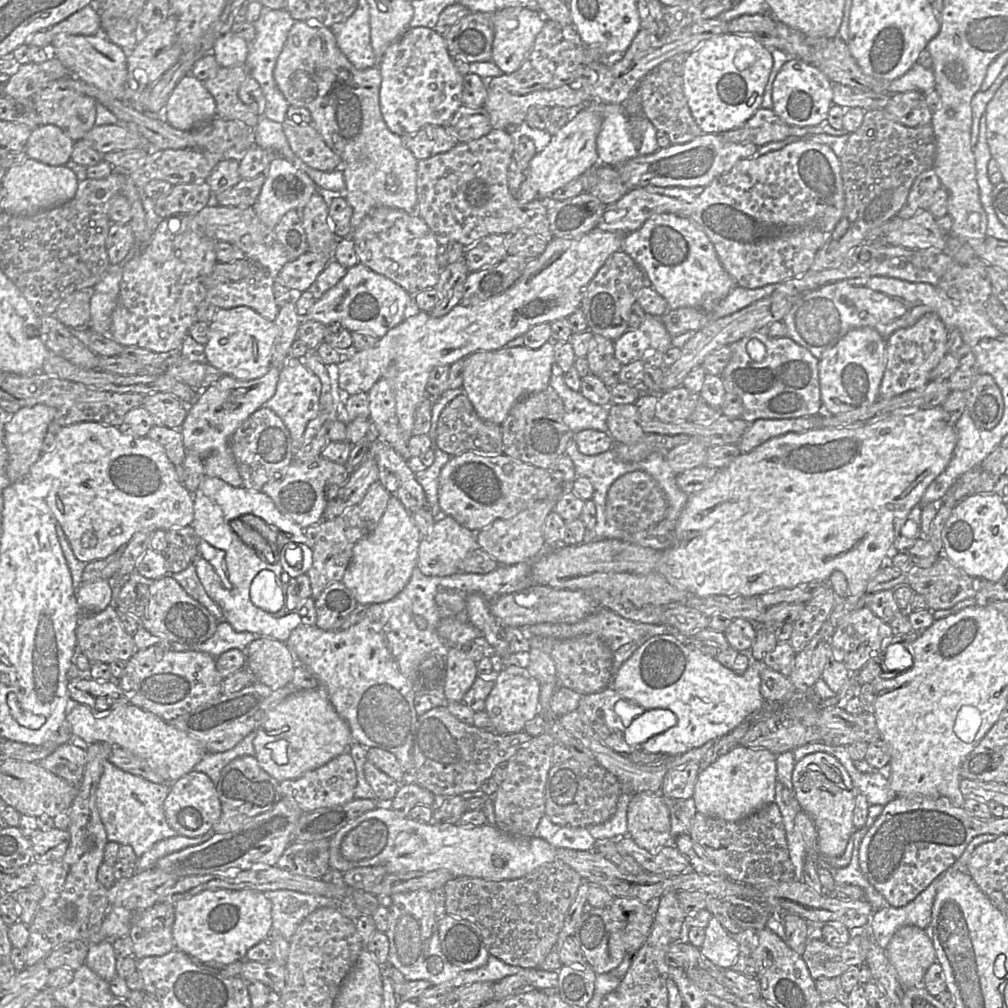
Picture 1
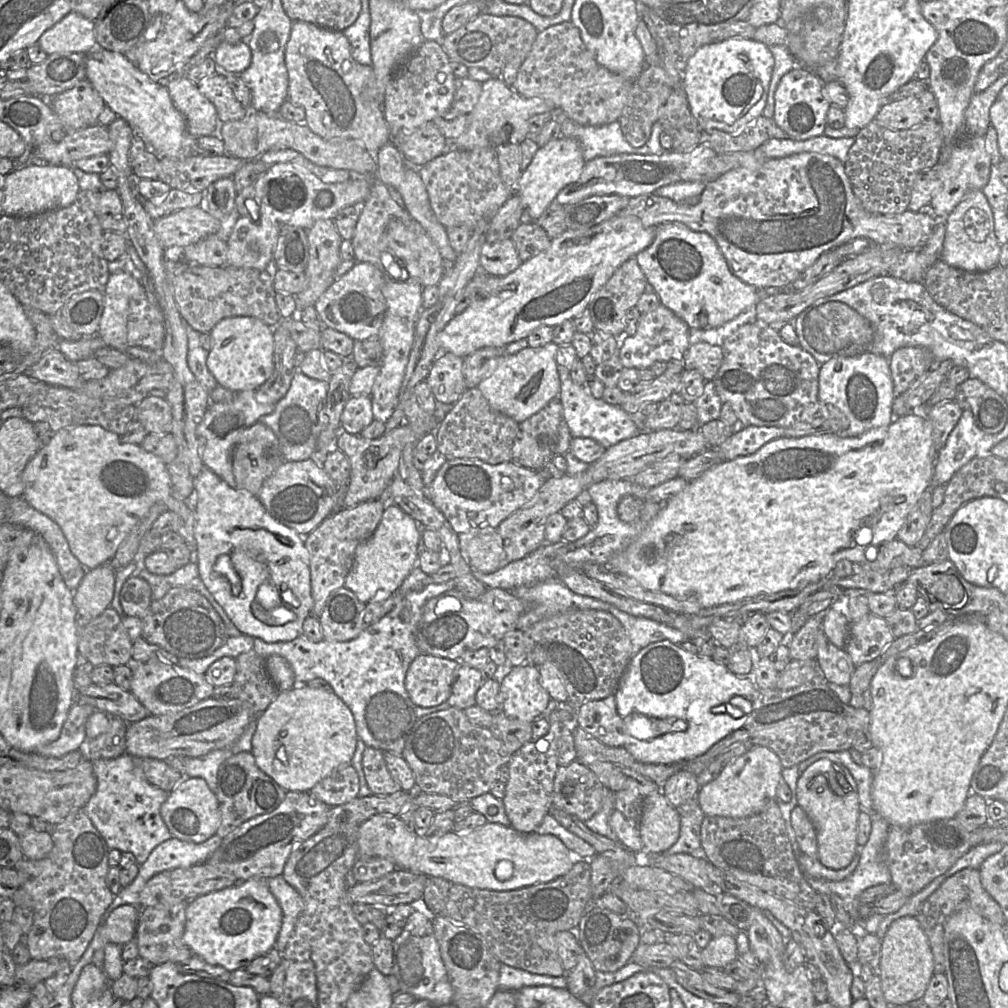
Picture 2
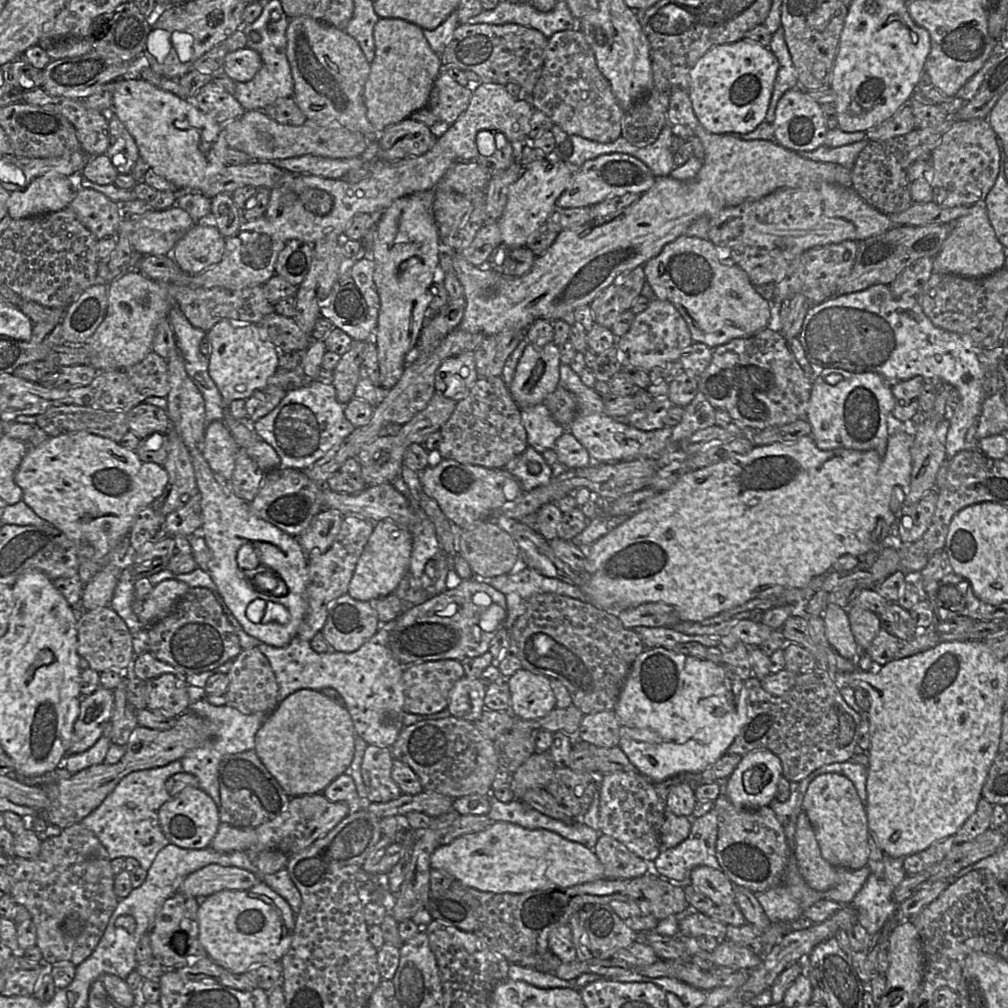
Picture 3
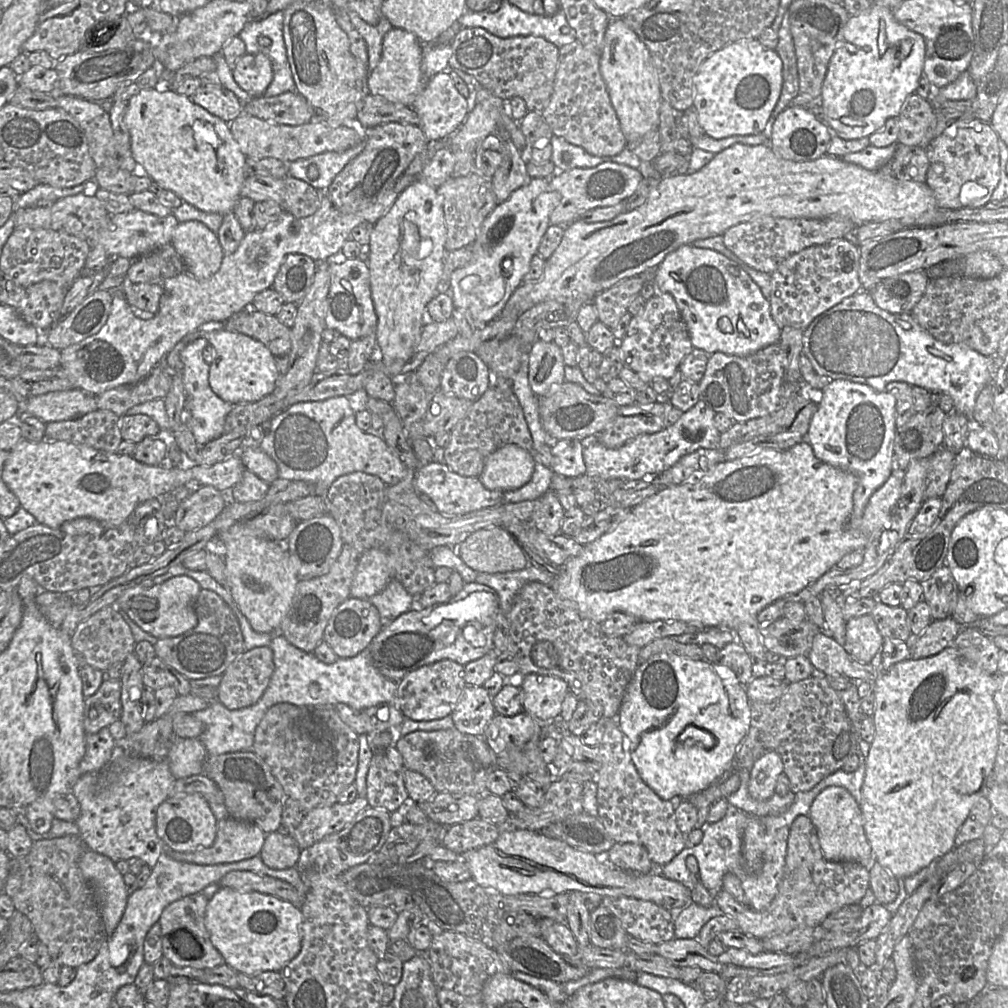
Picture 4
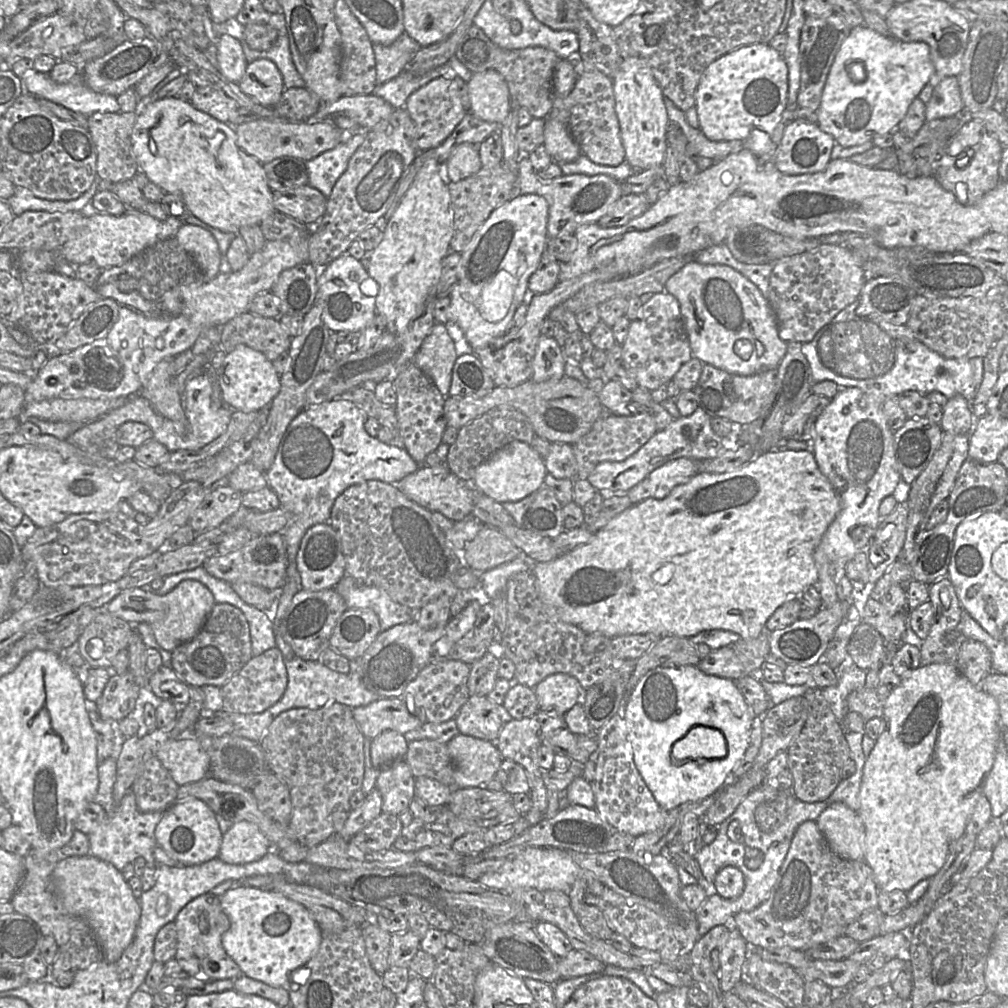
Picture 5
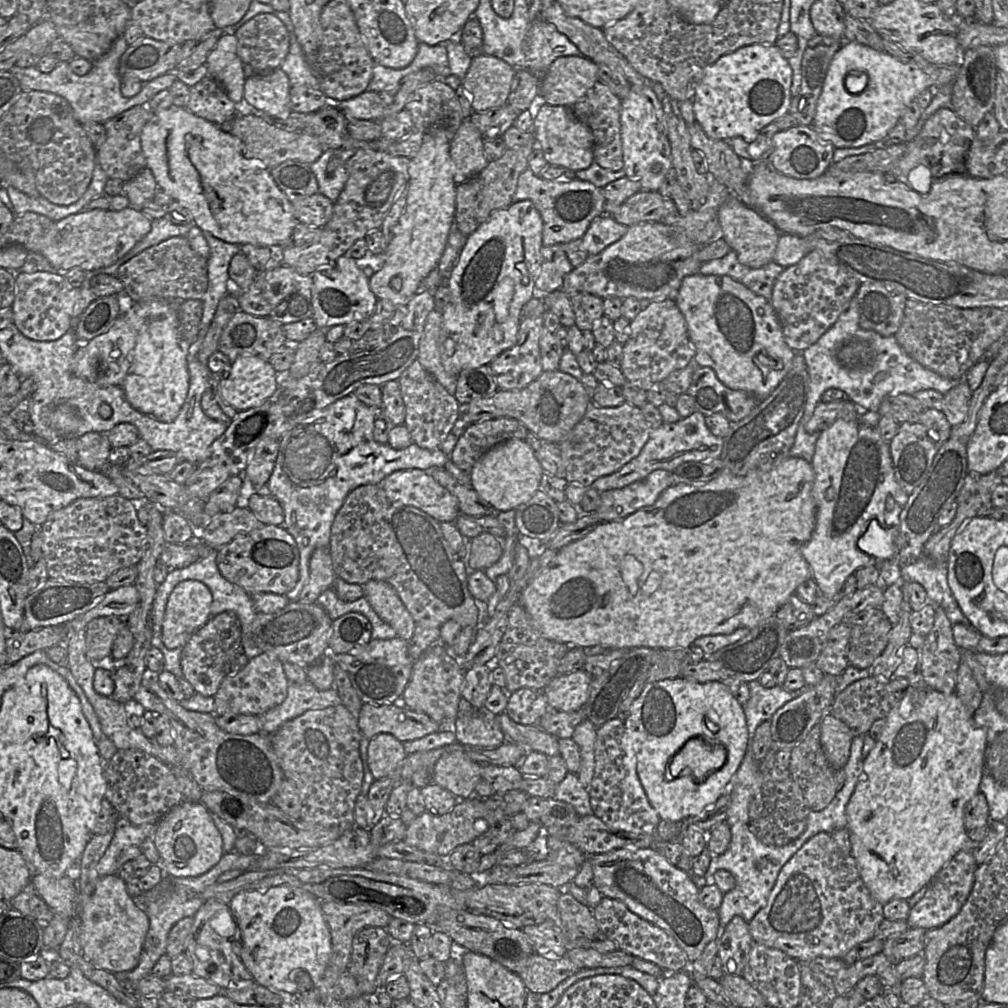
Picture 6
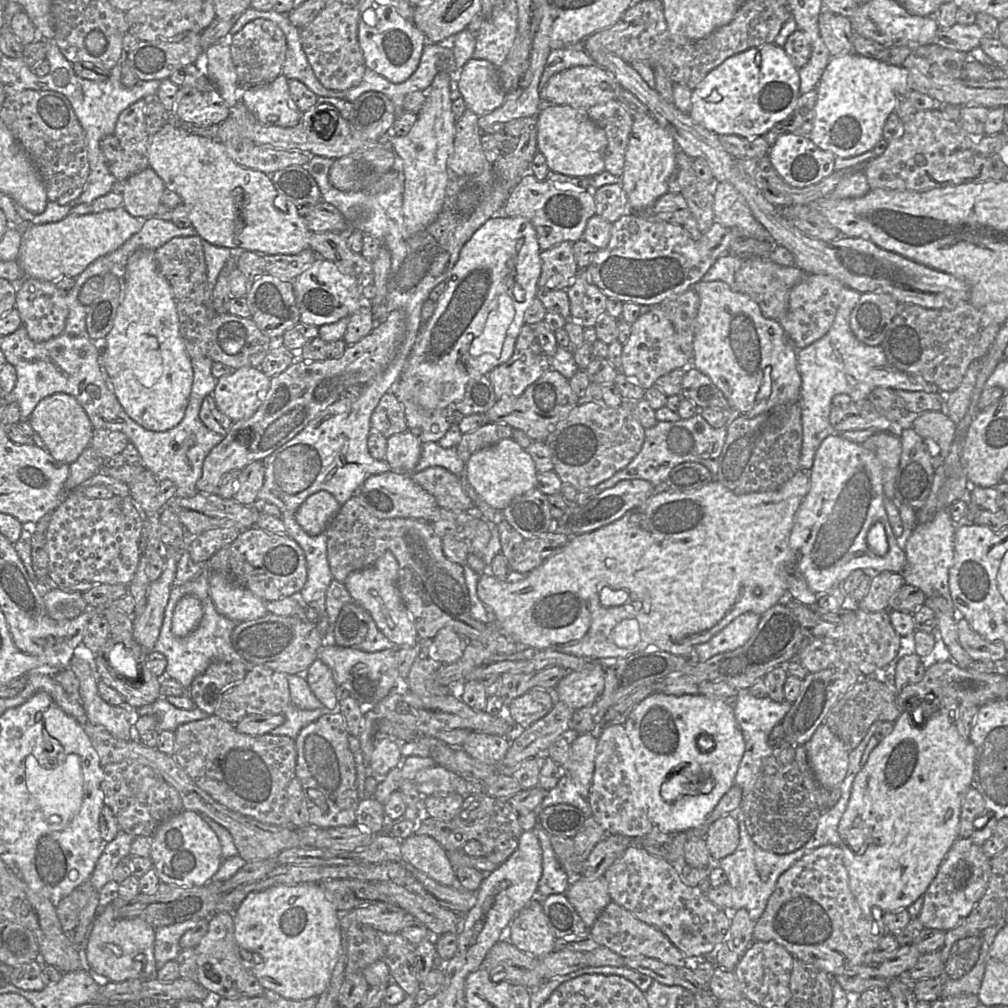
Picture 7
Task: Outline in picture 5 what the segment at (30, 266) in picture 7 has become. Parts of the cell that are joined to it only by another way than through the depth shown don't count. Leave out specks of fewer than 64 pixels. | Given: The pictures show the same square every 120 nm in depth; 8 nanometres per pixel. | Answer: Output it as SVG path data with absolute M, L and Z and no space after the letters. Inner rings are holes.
M91 204L85 206L82 214L86 217L75 238L65 242L60 248L63 258L80 265L95 262L102 270L119 266L153 246L159 241L163 222L140 210L129 210L122 215L97 212Z

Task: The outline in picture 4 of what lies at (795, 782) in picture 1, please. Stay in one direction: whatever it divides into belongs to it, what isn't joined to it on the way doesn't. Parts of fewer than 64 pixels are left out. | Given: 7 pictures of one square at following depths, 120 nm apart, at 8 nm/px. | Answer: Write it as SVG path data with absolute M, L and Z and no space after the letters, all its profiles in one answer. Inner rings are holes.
M840 786L826 787L814 799L809 817L816 828L825 859L836 862L853 861L871 869L875 859L865 834L863 814L848 790Z

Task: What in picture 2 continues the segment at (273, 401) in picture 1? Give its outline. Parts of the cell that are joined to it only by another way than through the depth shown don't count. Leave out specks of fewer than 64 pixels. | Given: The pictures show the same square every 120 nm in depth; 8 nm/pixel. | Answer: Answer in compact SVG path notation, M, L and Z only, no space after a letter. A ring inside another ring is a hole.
M296 370L290 389L276 404L275 410L259 421L268 426L278 438L286 461L303 461L315 455L317 439L326 428L326 400L329 382L318 381Z

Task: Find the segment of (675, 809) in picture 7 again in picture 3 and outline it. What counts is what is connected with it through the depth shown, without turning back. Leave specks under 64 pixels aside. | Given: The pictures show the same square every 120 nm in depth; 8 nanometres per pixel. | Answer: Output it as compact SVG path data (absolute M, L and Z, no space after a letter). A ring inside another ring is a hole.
M665 647L645 649L633 662L614 708L620 723L618 747L652 783L682 772L704 771L726 754L746 723L747 691L742 689L743 682L729 668L707 659L697 659Z

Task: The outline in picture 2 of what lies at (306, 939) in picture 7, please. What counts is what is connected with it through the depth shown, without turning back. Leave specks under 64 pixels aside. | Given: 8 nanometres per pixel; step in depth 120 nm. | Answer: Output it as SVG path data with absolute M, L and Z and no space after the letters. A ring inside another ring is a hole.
M268 879L237 881L229 888L196 897L187 905L183 941L193 955L233 972L274 948L282 925L282 910L269 890Z

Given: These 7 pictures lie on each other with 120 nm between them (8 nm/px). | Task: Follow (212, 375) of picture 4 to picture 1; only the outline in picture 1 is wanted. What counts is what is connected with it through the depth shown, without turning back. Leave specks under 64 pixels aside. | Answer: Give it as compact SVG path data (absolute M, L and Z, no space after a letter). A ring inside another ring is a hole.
M247 306L219 309L209 323L205 356L207 362L223 375L243 381L258 379L266 375L271 367L276 336L275 323Z

